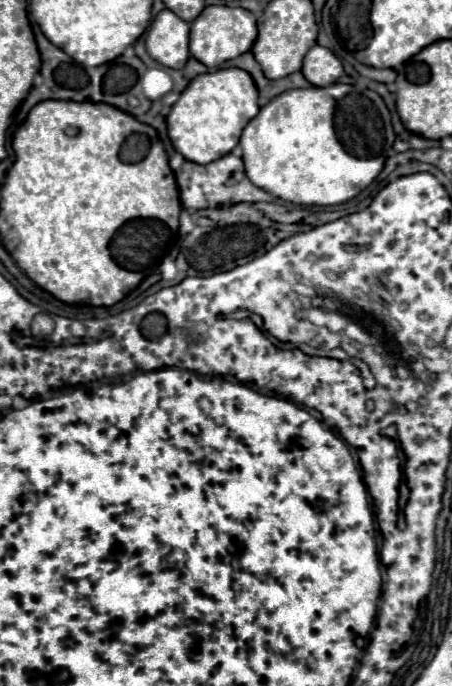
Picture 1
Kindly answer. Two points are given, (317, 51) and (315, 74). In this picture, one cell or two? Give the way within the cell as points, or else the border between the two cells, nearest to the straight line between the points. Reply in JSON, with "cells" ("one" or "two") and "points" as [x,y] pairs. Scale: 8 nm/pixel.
{"cells":"one","points":[[320,64]]}

